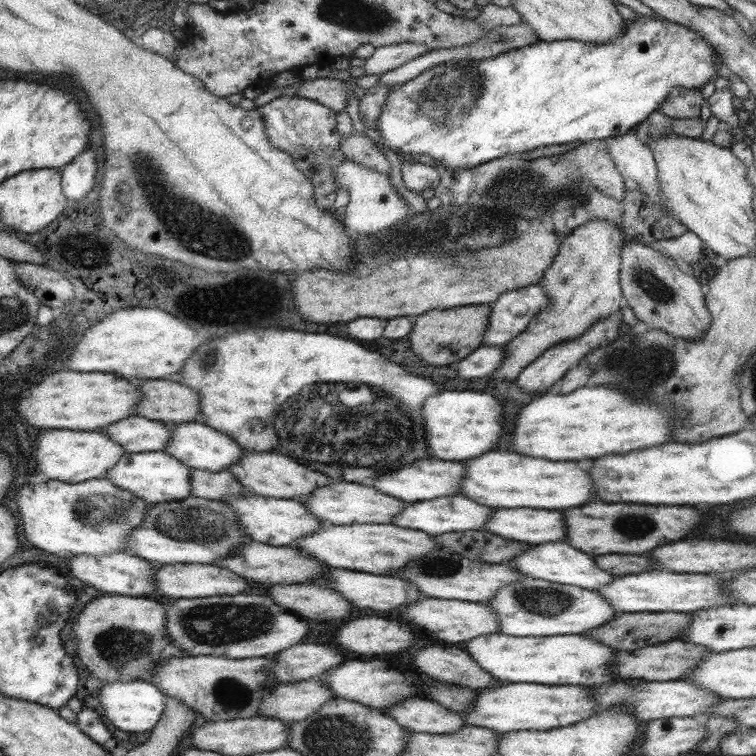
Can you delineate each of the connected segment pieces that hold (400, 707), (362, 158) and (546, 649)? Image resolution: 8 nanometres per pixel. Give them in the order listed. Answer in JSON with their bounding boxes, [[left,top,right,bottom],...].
[[381,697,465,733],[341,133,391,178],[460,632,617,687]]

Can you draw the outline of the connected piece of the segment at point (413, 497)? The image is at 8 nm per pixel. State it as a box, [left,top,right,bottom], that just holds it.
[368,458,465,503]

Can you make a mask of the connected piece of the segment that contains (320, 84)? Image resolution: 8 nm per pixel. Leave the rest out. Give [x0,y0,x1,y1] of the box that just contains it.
[296,77,347,114]

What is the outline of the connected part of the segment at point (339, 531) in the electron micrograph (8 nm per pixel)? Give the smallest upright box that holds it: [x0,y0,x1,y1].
[295,524,439,575]

